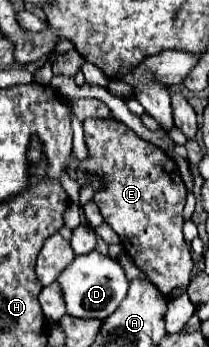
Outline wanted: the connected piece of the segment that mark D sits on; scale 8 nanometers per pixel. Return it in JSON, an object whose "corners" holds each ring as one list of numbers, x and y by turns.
{"corners":[[91,251,89,255,75,255,73,263,69,263,69,267,65,267,65,271,61,271,61,275,57,277,57,283,61,287,67,313,71,317,81,319,109,317,121,305,129,289,129,281,125,277,123,267,115,259,97,251]]}

